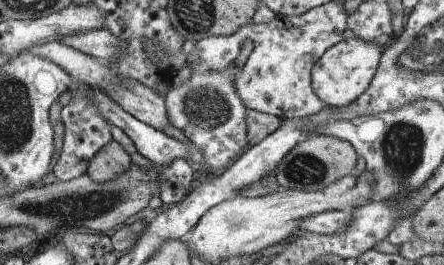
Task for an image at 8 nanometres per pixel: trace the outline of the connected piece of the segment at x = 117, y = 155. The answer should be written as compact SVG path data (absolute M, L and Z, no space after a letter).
M114 140L90 163L88 174L95 183L104 184L112 182L132 168L130 155Z

